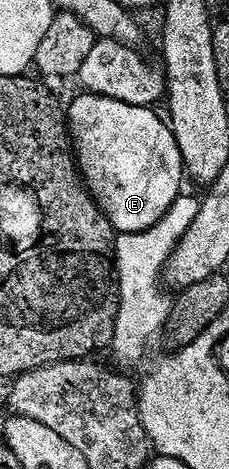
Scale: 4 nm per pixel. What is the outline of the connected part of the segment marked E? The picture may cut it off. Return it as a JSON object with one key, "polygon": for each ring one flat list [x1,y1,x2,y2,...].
{"polygon":[[86,91,80,92,80,97,76,99,72,105,66,110,69,122,69,141,73,146,75,160,78,164,80,174,87,186,91,196,95,202,99,204,99,210,111,220,111,226,115,228,116,234,120,233,140,233,141,231,149,231,164,215,169,211,169,207,173,207,175,201,180,200,181,193,179,188,185,182,185,170,183,168,183,156,181,155,181,147,177,147,177,139,173,135,170,124,166,120,163,121,155,114,156,110,151,107,137,107,129,103,121,103,117,99,102,97,96,93]]}

